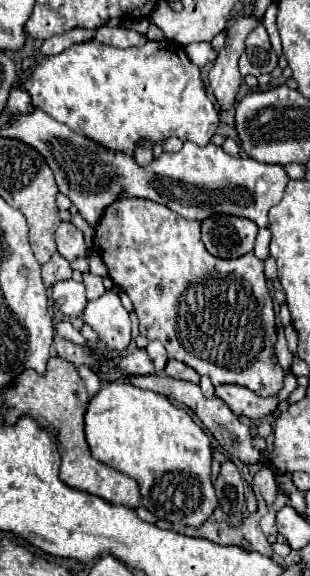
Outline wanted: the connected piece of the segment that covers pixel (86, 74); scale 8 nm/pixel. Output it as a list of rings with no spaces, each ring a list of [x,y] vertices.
[[[96,40],[72,44],[68,50],[56,56],[48,56],[38,62],[30,76],[26,76],[20,86],[32,96],[32,104],[42,108],[54,120],[70,126],[76,132],[104,144],[112,150],[134,152],[134,144],[140,138],[150,138],[152,142],[178,136],[180,140],[190,140],[198,146],[206,146],[216,134],[218,116],[214,104],[204,92],[204,82],[200,68],[194,66],[180,44],[164,42],[146,42],[142,48],[108,48],[96,44]]]

